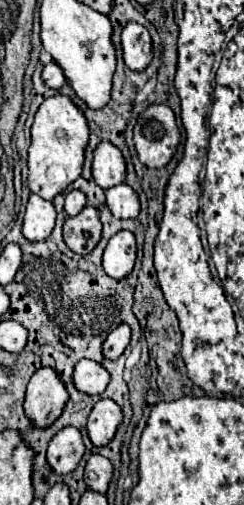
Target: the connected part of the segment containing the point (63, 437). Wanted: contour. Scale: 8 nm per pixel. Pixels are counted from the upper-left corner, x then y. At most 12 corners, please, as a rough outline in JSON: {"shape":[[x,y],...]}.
{"shape":[[65,427],[51,439],[47,461],[55,473],[77,469],[85,445],[81,431]]}

